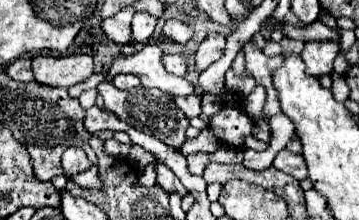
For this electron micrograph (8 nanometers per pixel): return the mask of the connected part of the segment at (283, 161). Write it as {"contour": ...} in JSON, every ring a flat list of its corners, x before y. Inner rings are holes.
{"contour":[[283,149,283,151,277,153,277,157,275,157,275,161,273,161,273,167,279,169,279,171,283,171,283,173,293,175,297,181,301,181,301,179,307,177,305,159,303,159,301,155,297,155,297,153,287,151,287,149]]}

